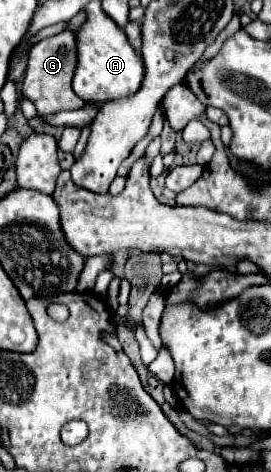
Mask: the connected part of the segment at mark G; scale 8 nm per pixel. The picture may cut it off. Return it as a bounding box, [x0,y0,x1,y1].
[21,31,85,119]

